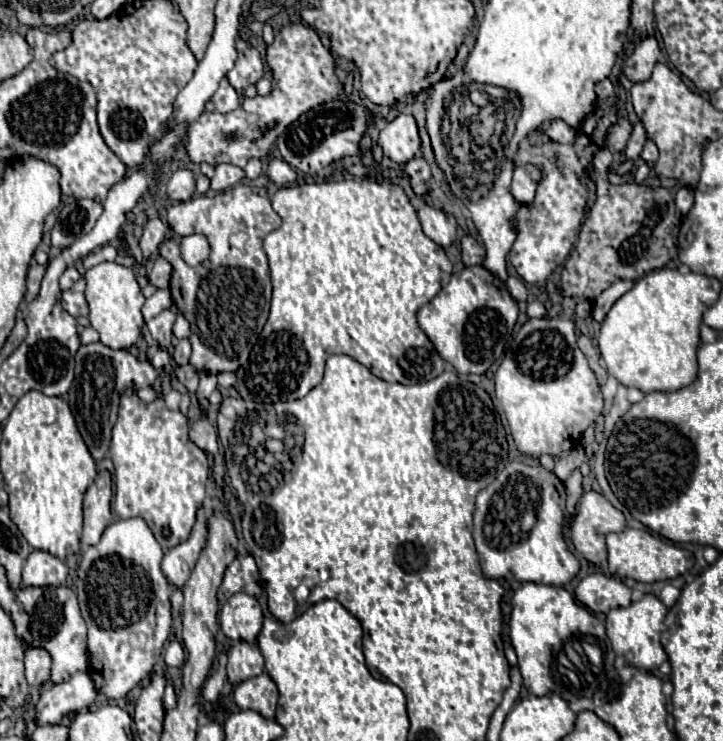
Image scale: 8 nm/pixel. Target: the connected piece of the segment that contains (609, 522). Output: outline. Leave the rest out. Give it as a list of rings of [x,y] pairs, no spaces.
[[[590,490],[578,502],[576,518],[570,526],[570,538],[576,550],[592,564],[606,560],[606,534],[626,528],[624,514],[602,494]]]

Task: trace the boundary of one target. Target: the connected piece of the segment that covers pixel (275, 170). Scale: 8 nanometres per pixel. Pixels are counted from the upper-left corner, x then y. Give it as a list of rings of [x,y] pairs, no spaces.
[[[272,160],[268,166],[268,176],[272,182],[280,184],[280,186],[288,186],[292,182],[296,182],[296,172],[284,162],[284,160]]]

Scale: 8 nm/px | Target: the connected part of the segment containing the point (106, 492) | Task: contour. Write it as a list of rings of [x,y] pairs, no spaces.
[[[100,470],[94,484],[86,490],[84,496],[84,544],[96,544],[104,532],[104,528],[112,520],[110,512],[112,500],[112,480],[108,470]]]

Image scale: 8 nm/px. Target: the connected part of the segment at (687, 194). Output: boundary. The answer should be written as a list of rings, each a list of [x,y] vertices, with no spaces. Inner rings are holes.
[[[680,188],[676,192],[676,212],[680,216],[686,216],[692,206],[694,206],[694,192],[690,188]]]

